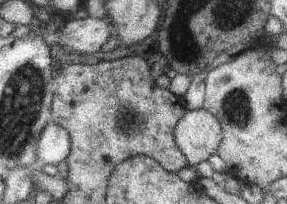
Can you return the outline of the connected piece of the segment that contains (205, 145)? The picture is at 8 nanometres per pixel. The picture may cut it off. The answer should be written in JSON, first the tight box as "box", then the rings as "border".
{"box":[177,108,224,166],"border":[[[202,108],[188,111],[177,126],[177,145],[191,166],[217,154],[224,141],[224,127],[215,114]]]}

